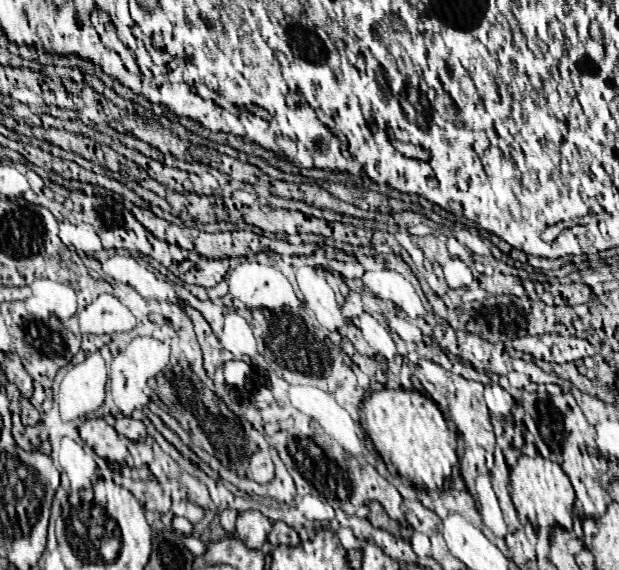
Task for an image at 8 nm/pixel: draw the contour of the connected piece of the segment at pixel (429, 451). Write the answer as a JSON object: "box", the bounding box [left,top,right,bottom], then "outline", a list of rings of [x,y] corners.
{"box":[364,390,458,488],"outline":[[[390,390],[372,392],[364,402],[366,432],[382,456],[388,456],[398,474],[408,482],[436,480],[444,488],[452,468],[458,464],[456,458],[456,434],[448,428],[442,412],[432,398],[422,396],[416,390]]]}

